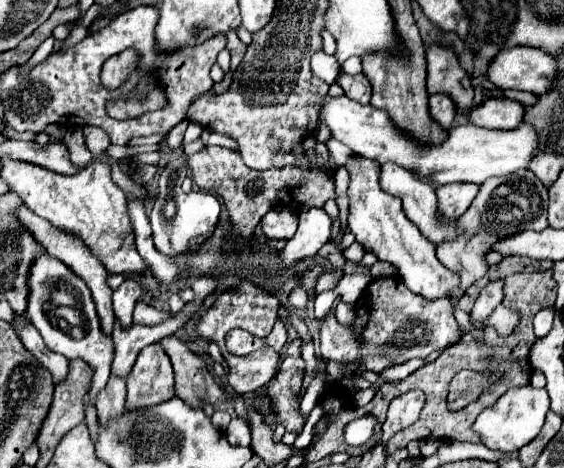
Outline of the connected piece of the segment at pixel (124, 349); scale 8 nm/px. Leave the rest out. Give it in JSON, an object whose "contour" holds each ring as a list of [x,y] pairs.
{"contour":[[[188,302],[184,308],[176,314],[172,314],[168,320],[154,324],[154,326],[130,326],[122,328],[120,320],[114,318],[114,330],[112,330],[112,342],[114,342],[114,362],[112,362],[112,374],[114,376],[128,376],[138,352],[144,346],[150,346],[158,340],[162,340],[168,334],[178,332],[188,324],[188,320],[202,308],[202,302]]]}

